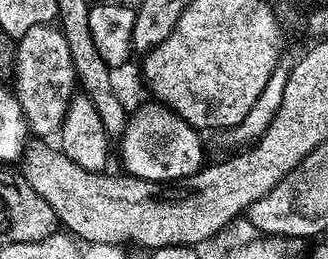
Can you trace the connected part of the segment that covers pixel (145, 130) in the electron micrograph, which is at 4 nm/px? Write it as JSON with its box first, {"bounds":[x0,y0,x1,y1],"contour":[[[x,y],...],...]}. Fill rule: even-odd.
{"bounds":[118,105,205,182],"contour":[[[150,105],[128,117],[127,126],[118,139],[122,169],[135,178],[154,182],[178,182],[188,174],[195,174],[205,162],[200,131],[181,120],[167,106]]]}

